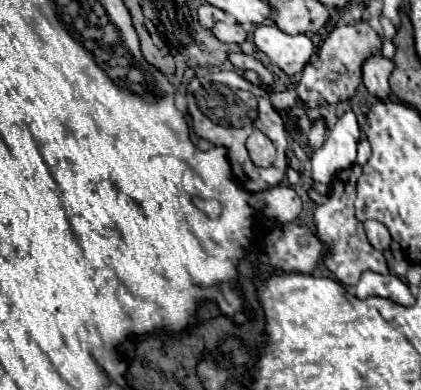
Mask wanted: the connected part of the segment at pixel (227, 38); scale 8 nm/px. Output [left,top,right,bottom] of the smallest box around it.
[211,22,247,44]

